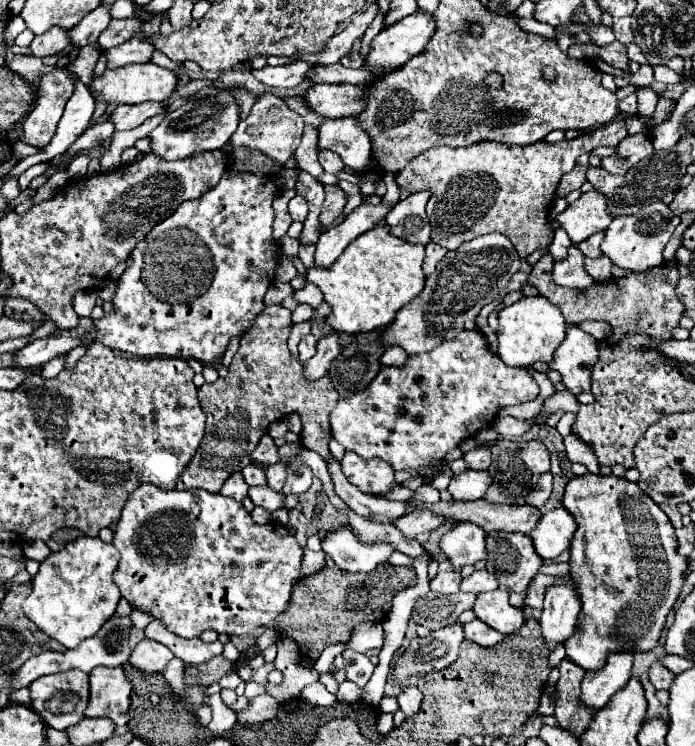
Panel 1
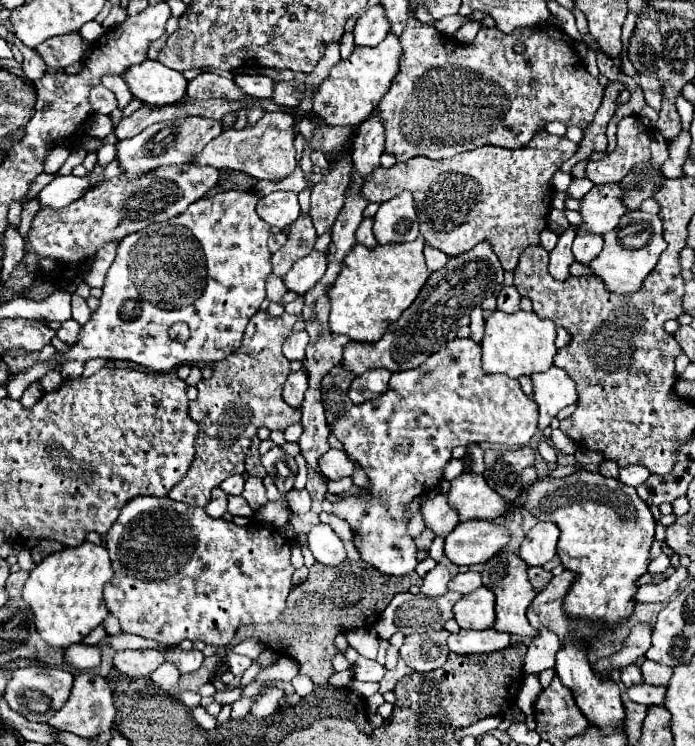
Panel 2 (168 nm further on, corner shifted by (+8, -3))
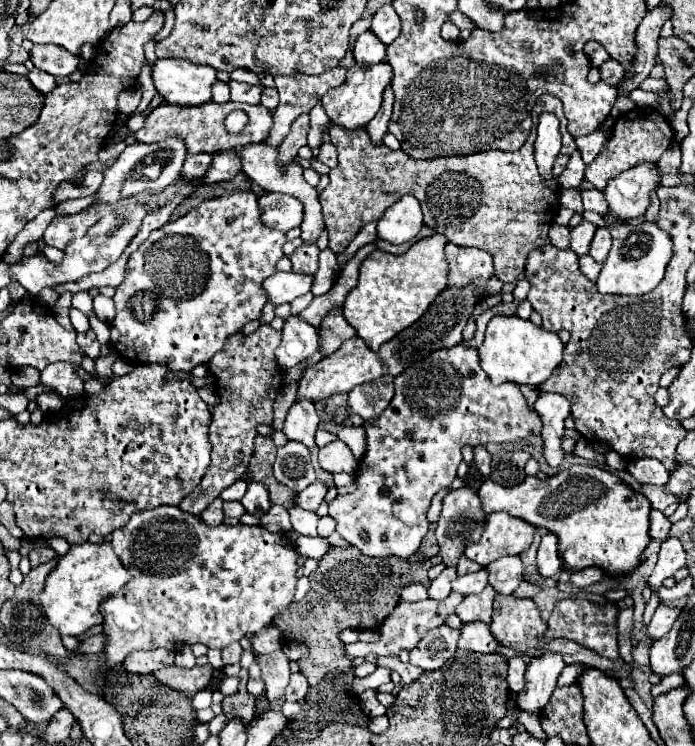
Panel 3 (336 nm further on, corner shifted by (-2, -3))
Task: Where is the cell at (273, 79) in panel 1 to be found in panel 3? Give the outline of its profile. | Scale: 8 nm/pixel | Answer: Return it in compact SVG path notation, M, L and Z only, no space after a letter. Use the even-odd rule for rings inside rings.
M229 81L229 89L231 89L231 101L249 103L249 105L257 105L259 97L261 97L261 91L263 91L263 87L237 83L237 81Z

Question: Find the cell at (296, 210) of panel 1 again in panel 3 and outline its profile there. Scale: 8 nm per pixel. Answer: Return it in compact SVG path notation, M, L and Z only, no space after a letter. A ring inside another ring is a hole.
M267 193L259 197L259 209L261 221L283 233L299 227L303 221L303 205L299 205L299 199L285 193Z

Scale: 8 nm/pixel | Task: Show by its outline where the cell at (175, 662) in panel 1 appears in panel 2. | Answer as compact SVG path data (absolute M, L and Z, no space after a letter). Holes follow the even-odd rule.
M201 705L191 707L191 713L193 713L193 719L195 719L203 729L215 729L215 727L217 727L217 717L209 715Z

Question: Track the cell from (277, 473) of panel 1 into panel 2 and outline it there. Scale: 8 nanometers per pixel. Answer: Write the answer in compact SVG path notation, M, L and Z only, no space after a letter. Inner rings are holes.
M247 477L245 491L241 495L245 495L245 499L249 501L249 505L253 505L253 509L259 509L261 505L267 503L267 495L265 495L261 477Z

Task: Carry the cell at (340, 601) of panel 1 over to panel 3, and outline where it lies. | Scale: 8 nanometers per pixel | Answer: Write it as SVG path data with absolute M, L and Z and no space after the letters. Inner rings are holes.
M435 525L429 527L429 533L421 541L421 549L415 553L415 557L423 559L421 563L411 563L399 557L367 557L355 547L331 547L329 553L323 555L319 567L309 575L311 591L301 601L291 603L289 609L273 621L281 629L287 643L301 641L309 647L311 655L299 663L309 685L317 685L333 669L345 671L351 667L351 661L343 655L343 643L339 643L339 633L345 627L371 627L371 617L381 617L383 623L395 603L399 603L399 593L403 587L415 581L429 587L429 559L439 553L433 533Z

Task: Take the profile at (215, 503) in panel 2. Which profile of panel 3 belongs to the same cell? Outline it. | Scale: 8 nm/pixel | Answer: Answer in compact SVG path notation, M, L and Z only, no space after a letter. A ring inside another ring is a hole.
M215 499L199 517L201 517L201 521L203 523L207 523L207 525L219 525L221 521L223 521L223 509L221 509L221 505L223 505L223 499Z

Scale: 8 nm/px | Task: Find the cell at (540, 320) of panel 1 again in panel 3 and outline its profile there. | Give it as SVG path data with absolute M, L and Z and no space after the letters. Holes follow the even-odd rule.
M497 315L489 321L485 331L485 341L477 349L481 369L489 375L493 385L501 385L505 381L517 385L541 385L551 377L551 373L561 363L563 343L557 333L545 331L543 327L535 327L531 321L523 321L521 317L503 317Z

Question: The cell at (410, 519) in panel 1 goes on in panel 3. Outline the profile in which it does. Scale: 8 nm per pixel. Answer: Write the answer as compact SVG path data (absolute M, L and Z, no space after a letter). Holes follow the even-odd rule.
M461 487L461 489L445 495L441 517L437 521L437 531L435 531L435 537L437 537L437 543L439 543L439 549L441 549L439 555L443 557L445 565L455 567L457 561L459 561L459 557L463 555L465 547L479 541L479 537L483 533L485 521L487 521L487 513L483 511L481 499L479 499L479 495L477 495L475 489Z

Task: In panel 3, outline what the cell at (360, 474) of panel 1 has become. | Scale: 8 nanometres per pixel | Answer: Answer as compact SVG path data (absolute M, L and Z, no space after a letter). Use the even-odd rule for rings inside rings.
M333 441L327 447L319 449L319 465L329 473L355 473L357 459L353 457L351 449L341 441Z

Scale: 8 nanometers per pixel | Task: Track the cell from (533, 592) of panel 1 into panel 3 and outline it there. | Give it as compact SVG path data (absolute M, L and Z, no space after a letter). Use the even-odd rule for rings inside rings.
M587 567L583 571L577 571L571 575L571 583L577 585L577 587L587 587L587 585L593 585L597 583L601 577L603 577L603 569L601 567Z

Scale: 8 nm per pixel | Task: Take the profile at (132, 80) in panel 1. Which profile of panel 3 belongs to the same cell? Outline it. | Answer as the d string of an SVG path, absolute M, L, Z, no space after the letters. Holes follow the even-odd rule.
M157 59L153 65L155 89L167 103L201 105L211 101L211 87L217 81L215 69L185 59Z

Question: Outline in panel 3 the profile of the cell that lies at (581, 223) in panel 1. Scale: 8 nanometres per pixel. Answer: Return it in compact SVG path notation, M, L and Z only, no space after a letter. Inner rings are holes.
M639 163L625 173L613 177L605 187L605 199L609 211L623 217L641 217L651 203L651 191L661 183L661 173L657 163Z

